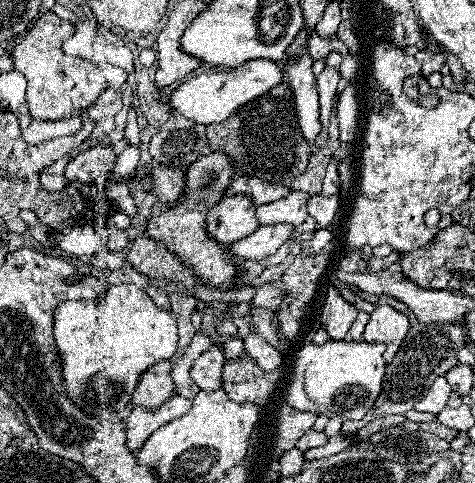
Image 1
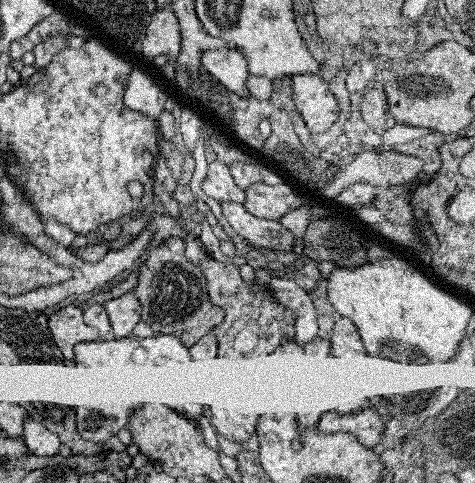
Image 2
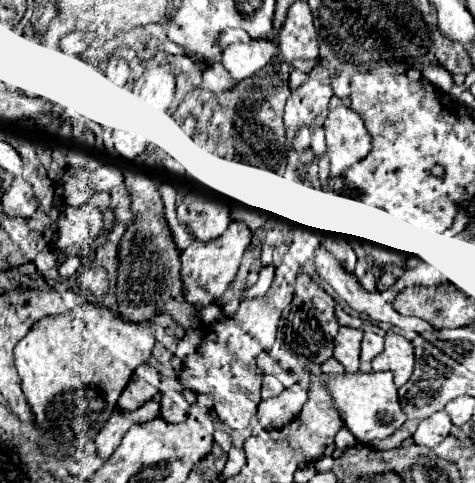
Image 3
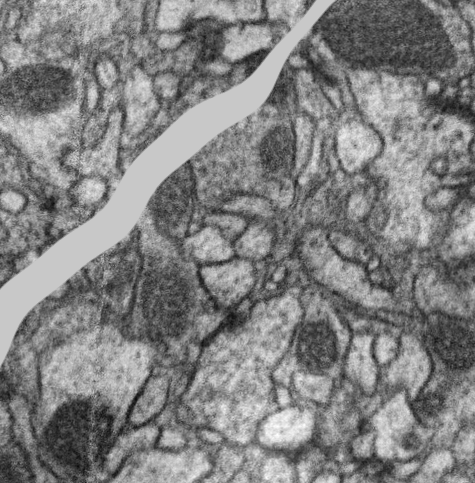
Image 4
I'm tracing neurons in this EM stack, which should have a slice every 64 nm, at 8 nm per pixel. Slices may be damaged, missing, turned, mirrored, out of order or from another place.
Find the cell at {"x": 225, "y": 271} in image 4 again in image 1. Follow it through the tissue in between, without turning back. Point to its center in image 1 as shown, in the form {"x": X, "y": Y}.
{"x": 268, "y": 239}

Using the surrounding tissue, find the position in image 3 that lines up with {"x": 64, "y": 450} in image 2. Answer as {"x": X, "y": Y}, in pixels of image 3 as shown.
{"x": 412, "y": 436}

